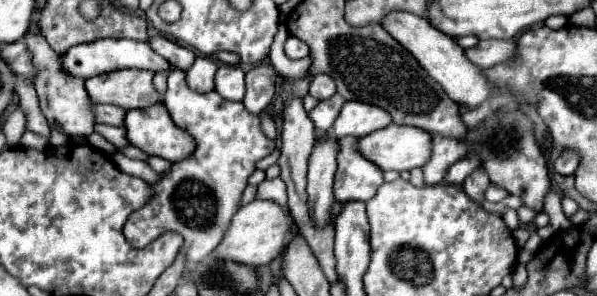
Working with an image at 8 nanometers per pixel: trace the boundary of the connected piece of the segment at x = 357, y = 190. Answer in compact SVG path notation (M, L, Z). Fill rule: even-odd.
M356 137L340 139L342 151L338 153L338 171L334 179L334 199L338 203L370 201L384 183L382 171L358 155L356 141Z

